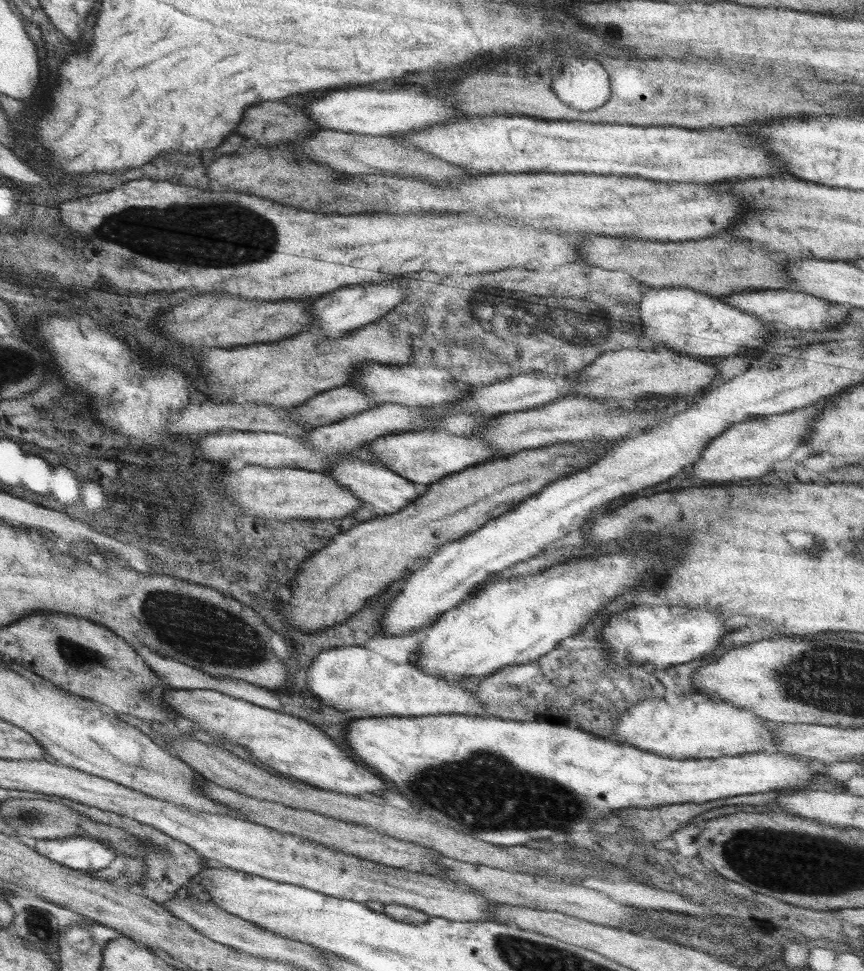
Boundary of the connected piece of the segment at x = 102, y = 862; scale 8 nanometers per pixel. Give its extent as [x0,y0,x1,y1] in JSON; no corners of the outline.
[34,835,117,873]

